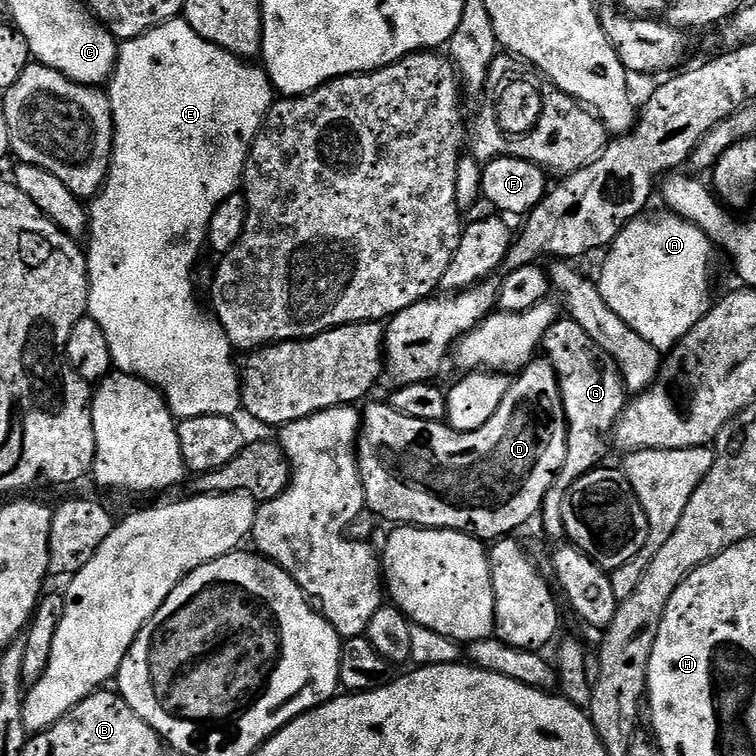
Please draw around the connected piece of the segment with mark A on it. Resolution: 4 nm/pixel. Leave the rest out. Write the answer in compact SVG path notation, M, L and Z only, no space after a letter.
M659 210L653 216L641 214L620 231L618 238L607 249L608 257L600 268L598 283L602 298L606 298L606 306L630 326L646 342L661 350L675 349L676 345L702 317L713 303L712 296L712 252L714 245L698 226L686 222L681 216L674 216L667 210Z

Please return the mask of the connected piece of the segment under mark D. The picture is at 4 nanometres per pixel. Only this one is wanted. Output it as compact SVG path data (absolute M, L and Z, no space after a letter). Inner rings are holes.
M547 358L533 359L532 363L520 369L518 375L509 383L506 398L502 398L502 406L494 410L494 418L486 422L486 426L478 426L473 432L455 432L447 423L439 420L423 420L410 418L392 408L391 403L372 404L362 412L360 435L356 442L356 462L360 465L360 481L364 487L364 502L366 508L372 511L381 521L389 520L392 526L415 526L418 528L445 528L455 532L464 532L475 536L481 542L495 542L501 538L516 534L523 524L535 521L544 505L550 486L554 486L556 476L566 462L566 442L568 441L568 423L562 406L560 393L560 378L556 375L554 366Z

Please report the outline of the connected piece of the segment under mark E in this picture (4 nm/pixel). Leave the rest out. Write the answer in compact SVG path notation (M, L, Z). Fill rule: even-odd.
M183 18L167 20L149 28L137 40L126 40L119 45L116 53L116 68L106 84L110 110L112 111L112 147L108 161L108 176L100 193L91 201L87 209L88 231L86 233L86 255L88 257L88 311L87 315L106 334L106 342L110 346L113 365L129 376L136 376L147 384L152 384L168 401L168 409L172 415L185 420L199 416L231 416L237 415L242 408L240 399L240 373L238 360L235 360L234 349L230 338L226 338L226 330L196 301L196 292L192 289L192 271L196 268L196 259L200 256L200 247L205 247L208 239L210 218L214 218L214 210L226 202L226 198L237 195L241 191L244 178L244 163L252 149L252 143L260 133L264 119L274 103L274 89L268 80L268 73L263 67L251 68L232 52L222 50L210 42L206 42L192 29Z

